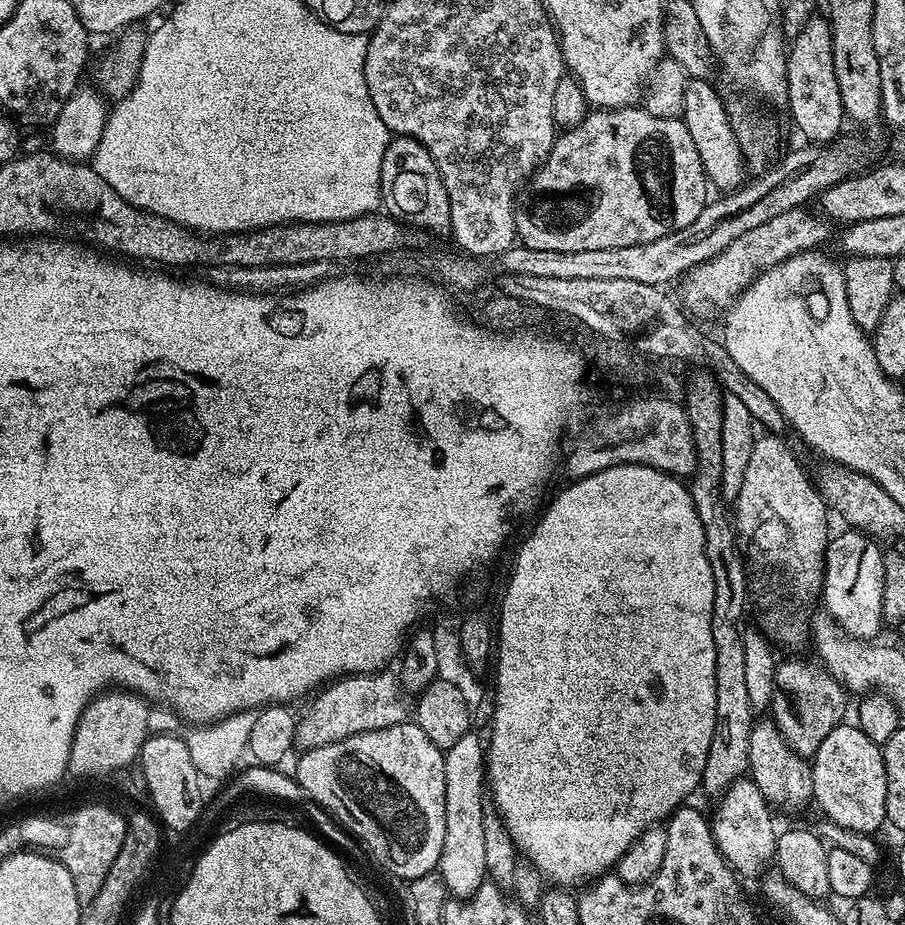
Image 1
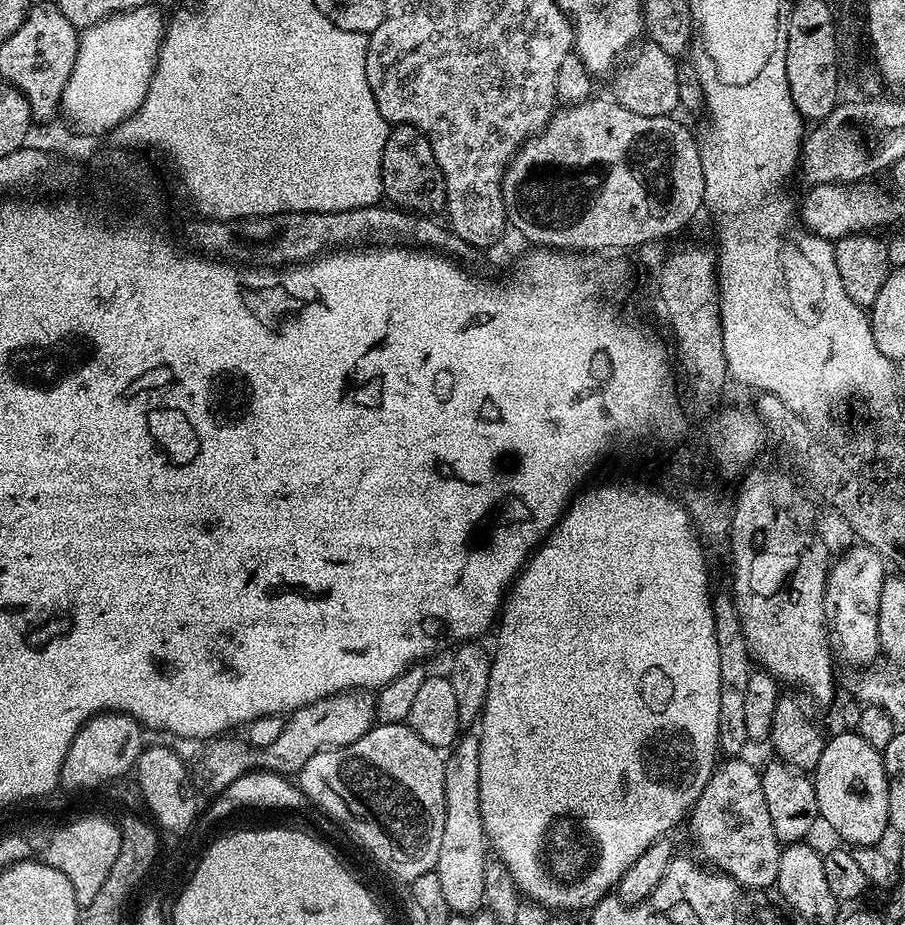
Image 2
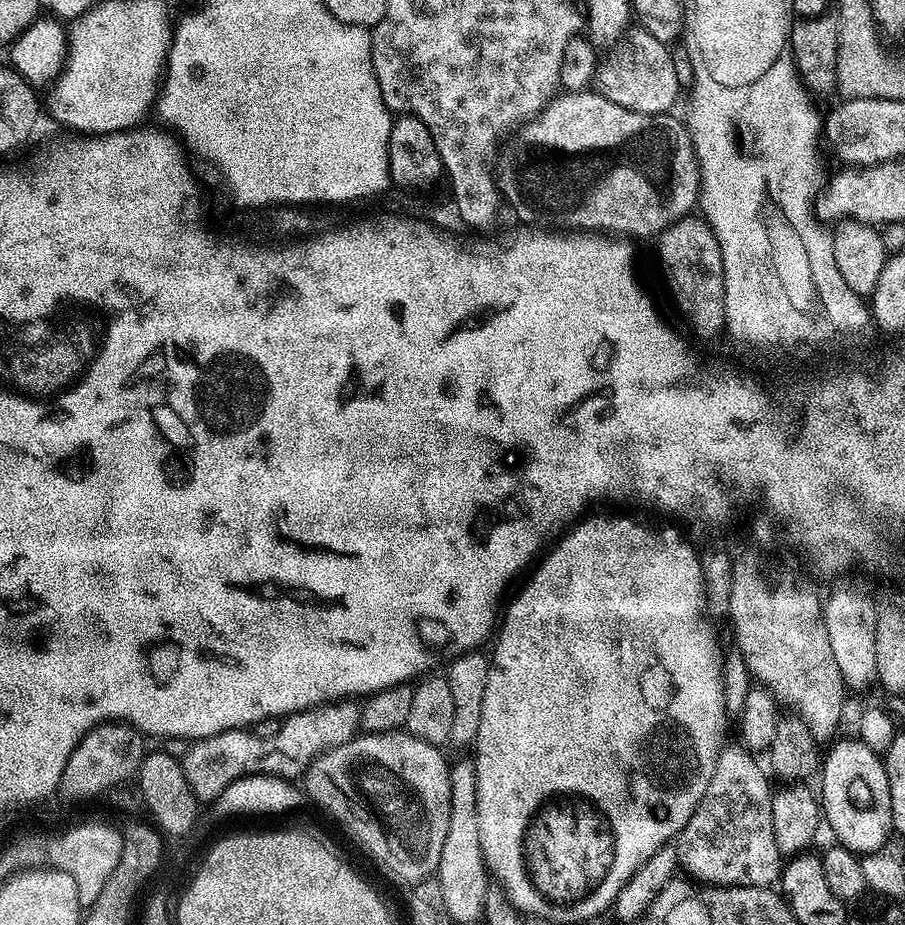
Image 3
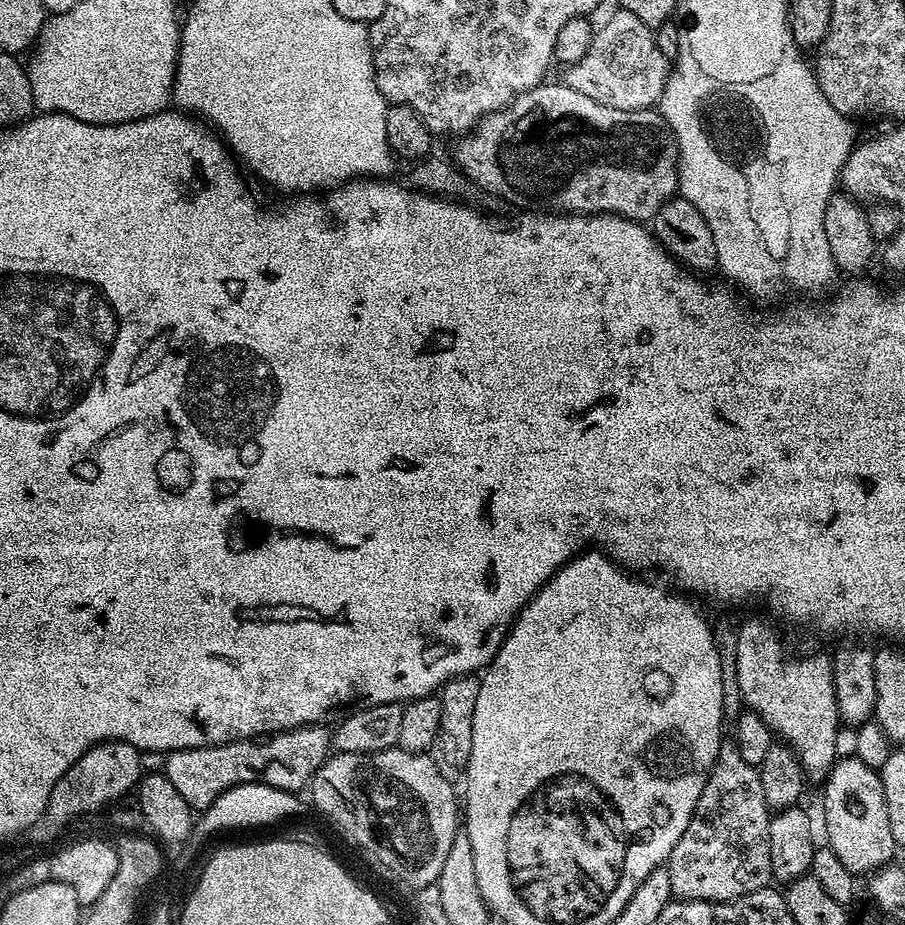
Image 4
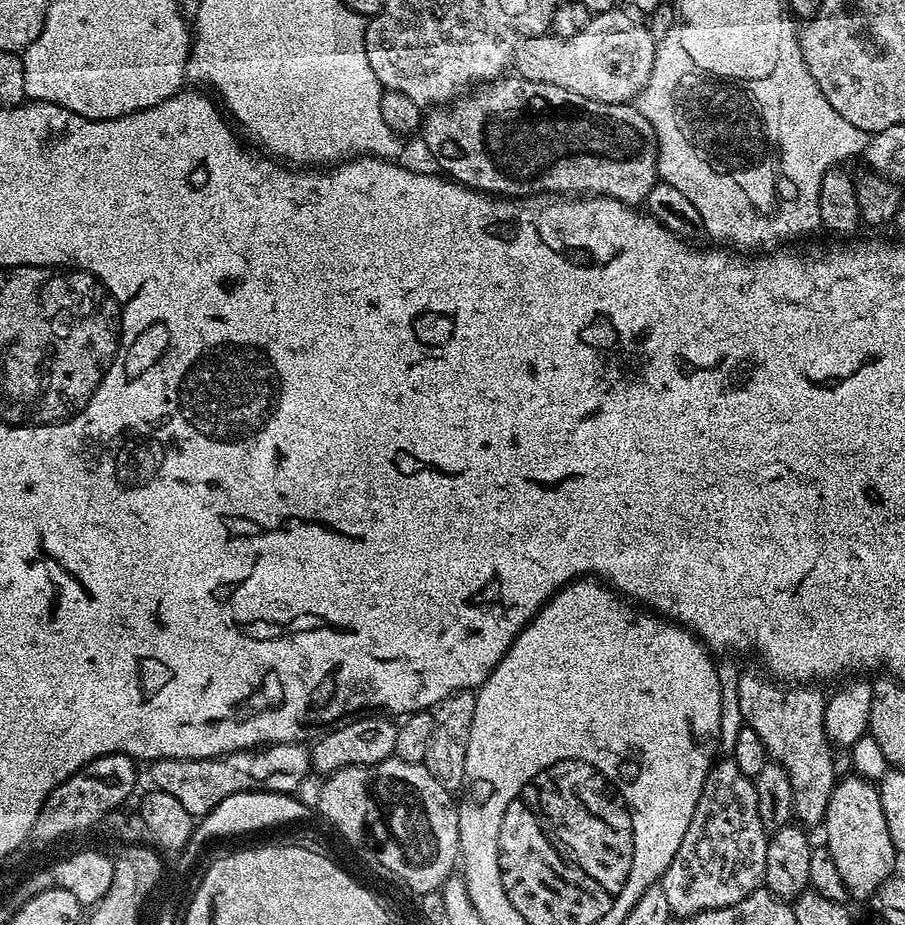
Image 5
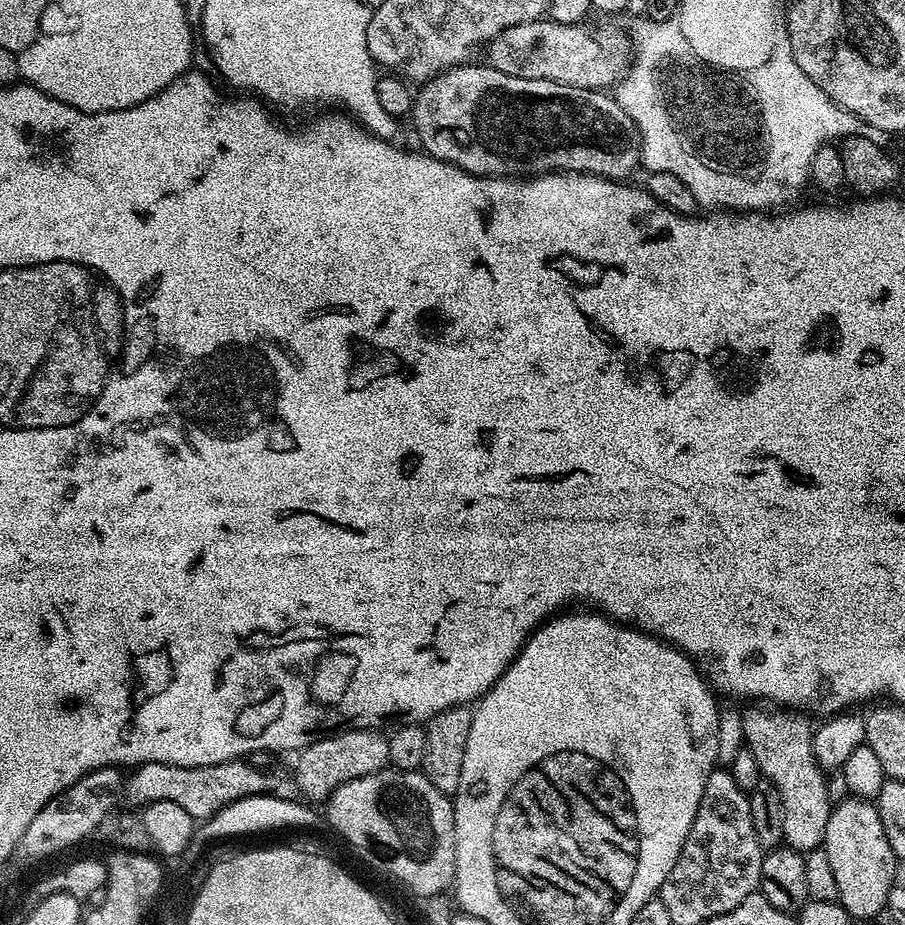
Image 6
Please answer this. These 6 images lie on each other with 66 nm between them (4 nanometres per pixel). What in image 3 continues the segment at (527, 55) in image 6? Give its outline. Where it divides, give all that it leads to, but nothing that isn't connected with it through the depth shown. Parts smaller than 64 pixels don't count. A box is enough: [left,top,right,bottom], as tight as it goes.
[594,26,682,116]

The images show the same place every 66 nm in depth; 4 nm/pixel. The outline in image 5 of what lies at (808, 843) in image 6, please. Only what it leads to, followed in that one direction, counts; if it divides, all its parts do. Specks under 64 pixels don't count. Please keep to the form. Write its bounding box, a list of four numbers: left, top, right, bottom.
[736,672,838,825]

